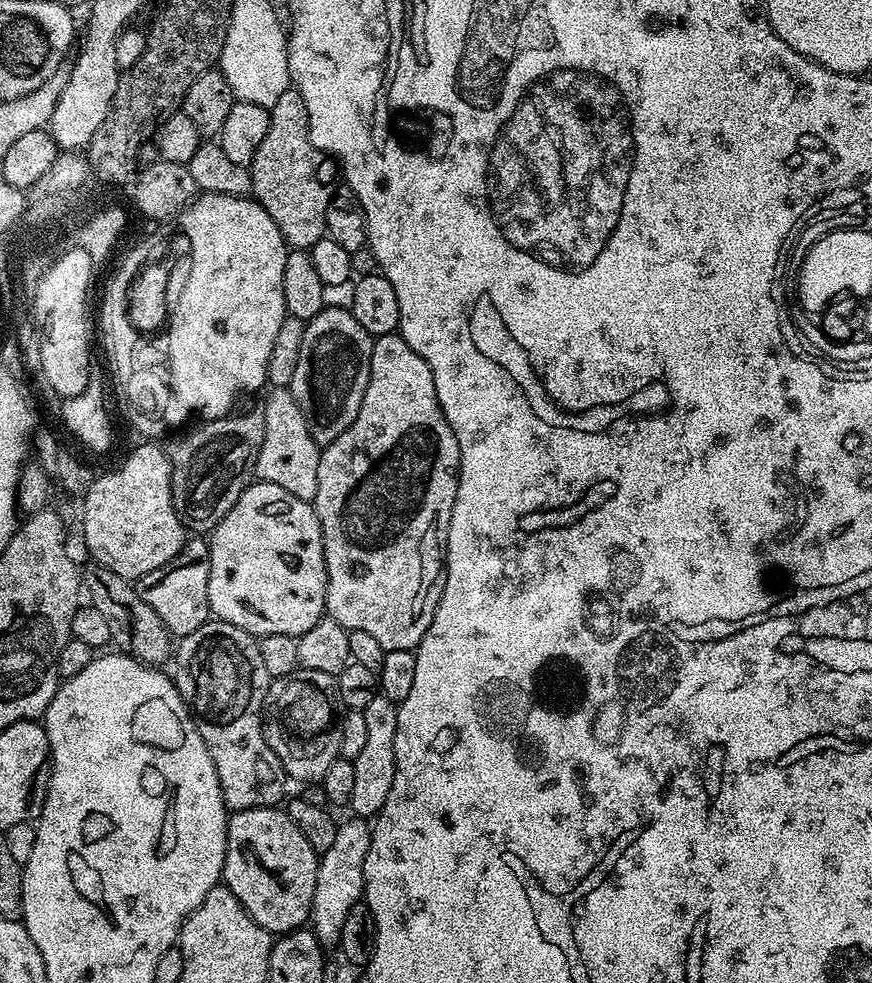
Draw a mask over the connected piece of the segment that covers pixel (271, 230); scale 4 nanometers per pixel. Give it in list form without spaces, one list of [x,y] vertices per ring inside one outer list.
[[[205,192],[184,209],[186,222],[190,224],[193,235],[193,246],[196,248],[196,264],[192,264],[192,280],[188,280],[188,289],[184,290],[184,300],[180,300],[180,308],[176,308],[176,324],[172,324],[172,372],[176,372],[176,392],[180,392],[180,400],[188,404],[201,417],[208,420],[219,420],[233,411],[232,403],[239,392],[252,392],[255,388],[265,387],[266,366],[270,362],[270,350],[274,347],[274,338],[278,335],[278,326],[282,326],[286,315],[283,302],[283,271],[290,251],[282,238],[282,230],[274,226],[274,218],[266,214],[266,210],[255,198],[248,196],[231,196],[230,194],[214,194]]]

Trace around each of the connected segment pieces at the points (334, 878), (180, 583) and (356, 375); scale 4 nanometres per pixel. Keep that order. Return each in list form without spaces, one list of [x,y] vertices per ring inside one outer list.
[[[351,819],[345,824],[343,821],[337,827],[330,850],[319,853],[318,856],[310,931],[315,934],[322,946],[339,945],[340,931],[346,914],[350,914],[350,906],[361,903],[364,894],[364,863],[370,850],[372,830],[367,819]]]
[[[204,538],[185,539],[182,550],[166,566],[158,566],[158,570],[150,570],[150,574],[142,574],[135,581],[137,594],[162,618],[173,637],[183,638],[194,634],[198,626],[208,623],[208,587],[210,586],[210,554],[208,540]]]
[[[325,306],[316,317],[305,323],[302,350],[298,350],[298,366],[294,366],[290,391],[306,418],[306,426],[316,444],[323,446],[334,442],[334,438],[346,431],[350,422],[354,422],[362,406],[362,398],[366,394],[370,378],[372,342],[373,337],[368,336],[366,330],[362,330],[362,326],[358,326],[358,318],[354,318],[351,311],[346,308]]]

